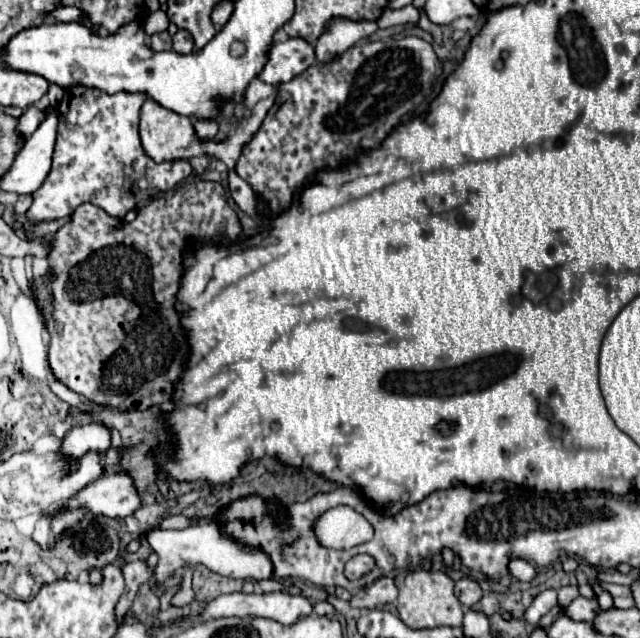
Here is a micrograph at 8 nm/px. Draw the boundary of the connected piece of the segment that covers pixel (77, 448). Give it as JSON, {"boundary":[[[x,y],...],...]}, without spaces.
{"boundary":[[[104,424],[74,426],[60,440],[60,452],[68,458],[74,458],[74,462],[70,464],[70,472],[78,470],[78,460],[86,452],[94,450],[98,454],[106,454],[108,448],[110,448],[110,430]]]}

